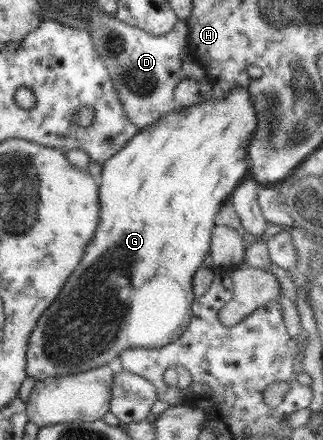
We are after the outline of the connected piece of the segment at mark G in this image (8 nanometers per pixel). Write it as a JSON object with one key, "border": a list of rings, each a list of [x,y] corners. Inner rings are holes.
{"border":[[[236,86],[229,94],[221,98],[214,98],[210,96],[204,102],[199,104],[192,104],[185,106],[175,112],[165,114],[157,119],[157,122],[148,126],[147,129],[139,129],[137,135],[133,136],[127,145],[114,156],[107,159],[101,168],[101,184],[99,184],[99,224],[95,229],[91,242],[85,248],[83,260],[79,262],[79,268],[67,278],[65,288],[59,292],[57,298],[51,303],[51,306],[41,315],[37,321],[35,328],[32,330],[28,338],[27,352],[26,352],[26,376],[34,378],[39,381],[51,376],[69,376],[70,374],[77,374],[78,372],[85,372],[86,370],[93,370],[103,365],[115,365],[118,361],[120,352],[132,348],[131,344],[127,344],[124,336],[127,334],[127,314],[129,314],[129,306],[123,304],[123,300],[119,298],[119,280],[127,278],[127,280],[145,280],[155,276],[167,276],[181,286],[181,290],[187,294],[187,302],[193,304],[193,300],[197,297],[192,290],[193,276],[197,270],[202,267],[203,260],[210,249],[210,240],[212,237],[212,228],[215,226],[215,216],[220,213],[220,208],[225,202],[229,201],[230,194],[234,191],[239,184],[249,177],[248,173],[248,159],[247,148],[253,140],[253,133],[257,128],[257,117],[253,103],[251,100],[250,92],[244,86]]]}

